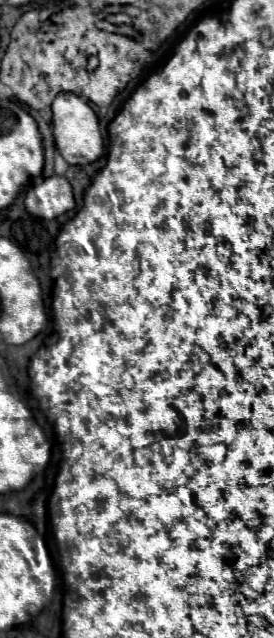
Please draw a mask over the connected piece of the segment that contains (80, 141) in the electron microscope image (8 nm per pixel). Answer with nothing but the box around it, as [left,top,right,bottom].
[52,93,104,165]

